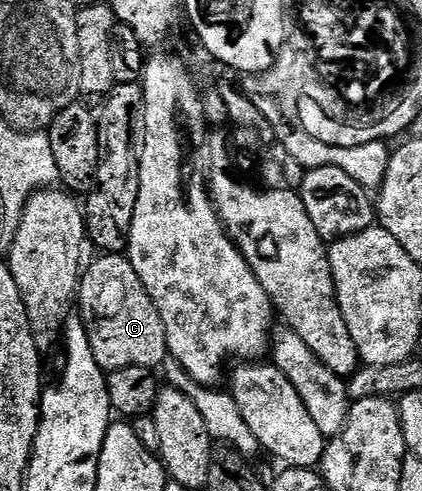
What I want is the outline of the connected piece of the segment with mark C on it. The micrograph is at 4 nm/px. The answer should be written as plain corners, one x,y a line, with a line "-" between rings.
103,253
98,257
100,259
93,260
91,264
88,262
82,272
77,292
77,307
79,303
79,311
83,314
81,323
87,329
91,352
97,361
99,370
110,373
126,367
162,368
169,355
165,325
153,301
147,296
146,289
141,285
141,277
137,277
133,265
122,254

